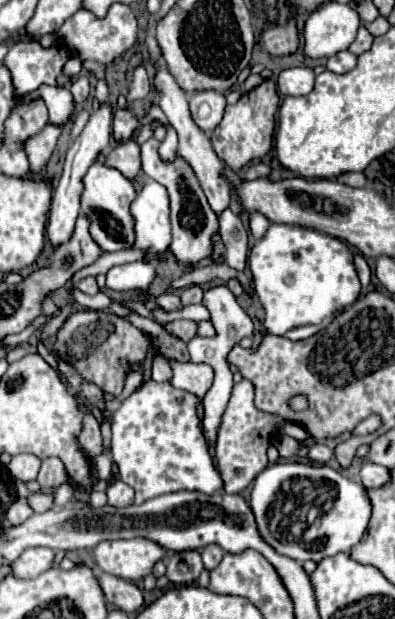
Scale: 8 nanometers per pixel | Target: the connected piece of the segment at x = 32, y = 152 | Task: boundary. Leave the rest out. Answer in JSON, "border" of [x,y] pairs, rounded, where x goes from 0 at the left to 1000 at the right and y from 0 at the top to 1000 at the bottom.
{"border":[[[111,205],[96,218],[71,221],[56,231],[56,241],[66,244],[73,258],[76,283],[94,283],[106,276],[106,270],[116,267],[116,260],[127,257],[137,237],[142,237],[142,225],[152,221],[157,208],[132,208],[132,205]]]}

